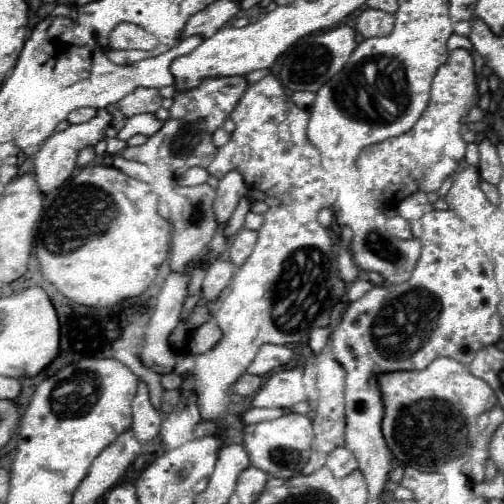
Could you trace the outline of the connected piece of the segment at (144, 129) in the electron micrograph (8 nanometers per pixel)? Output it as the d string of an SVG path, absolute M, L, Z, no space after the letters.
M133 115L133 117L127 119L125 127L117 133L117 137L123 139L123 141L127 141L129 137L133 137L137 133L141 133L145 137L151 137L161 129L161 125L163 123L155 115Z

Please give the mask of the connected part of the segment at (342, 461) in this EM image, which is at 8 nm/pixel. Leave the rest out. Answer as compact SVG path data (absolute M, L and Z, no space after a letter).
M337 447L327 455L327 467L333 471L335 477L345 477L357 469L357 459L347 447Z

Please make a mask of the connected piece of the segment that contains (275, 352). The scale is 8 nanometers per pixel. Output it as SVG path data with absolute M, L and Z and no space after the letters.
M263 345L249 365L249 373L253 375L267 375L277 367L287 365L293 359L293 351L283 345Z

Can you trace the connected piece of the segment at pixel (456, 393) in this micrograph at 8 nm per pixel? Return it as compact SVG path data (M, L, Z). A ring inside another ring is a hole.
M449 357L435 359L423 371L379 375L379 387L385 403L385 441L397 461L419 471L435 471L445 461L459 457L463 451L453 451L453 445L463 443L463 423L475 423L481 413L497 405L495 391L471 375L467 365Z

